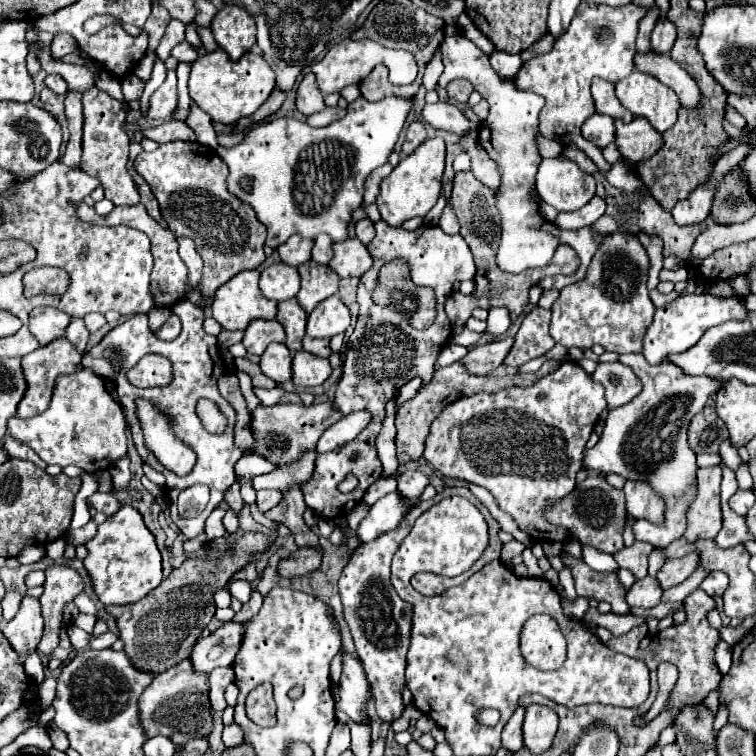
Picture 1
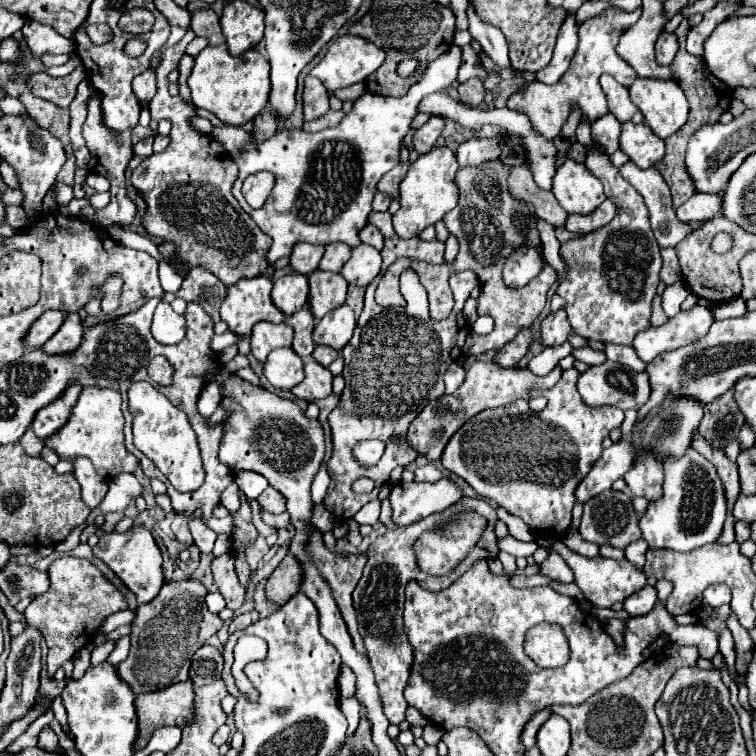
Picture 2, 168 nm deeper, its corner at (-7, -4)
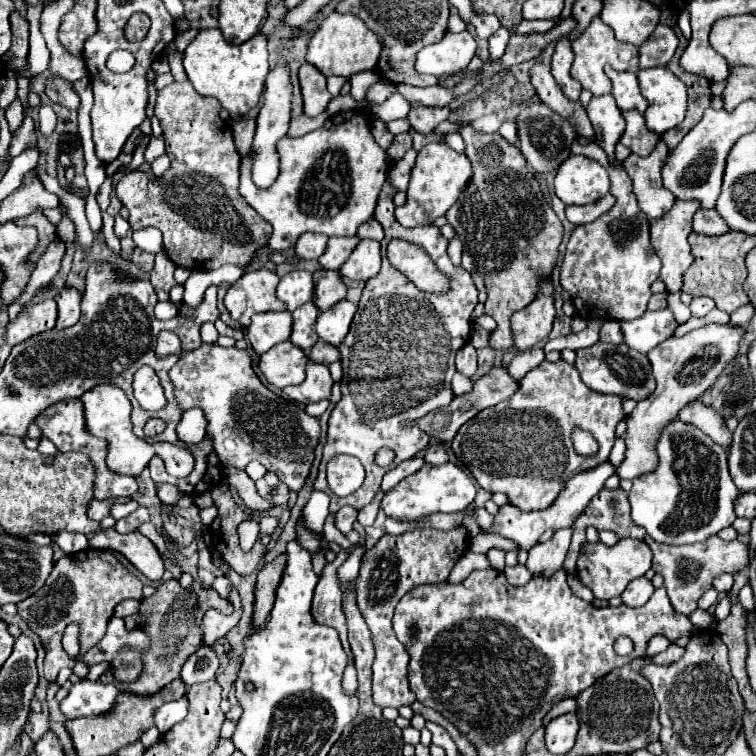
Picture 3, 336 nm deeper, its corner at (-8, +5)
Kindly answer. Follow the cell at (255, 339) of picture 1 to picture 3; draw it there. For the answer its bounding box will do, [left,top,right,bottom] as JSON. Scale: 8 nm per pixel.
[247,313,291,355]

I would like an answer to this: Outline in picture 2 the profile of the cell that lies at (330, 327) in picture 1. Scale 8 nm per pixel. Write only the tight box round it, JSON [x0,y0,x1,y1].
[314,306,356,350]

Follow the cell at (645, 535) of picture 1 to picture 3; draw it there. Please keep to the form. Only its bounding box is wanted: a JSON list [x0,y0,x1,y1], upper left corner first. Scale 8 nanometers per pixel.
[629,417,739,545]

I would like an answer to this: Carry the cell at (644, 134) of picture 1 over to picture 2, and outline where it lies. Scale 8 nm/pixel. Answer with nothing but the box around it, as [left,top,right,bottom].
[620,122,666,168]

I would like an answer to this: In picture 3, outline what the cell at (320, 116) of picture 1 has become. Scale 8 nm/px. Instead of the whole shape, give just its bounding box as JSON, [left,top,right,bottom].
[289,113,327,137]

